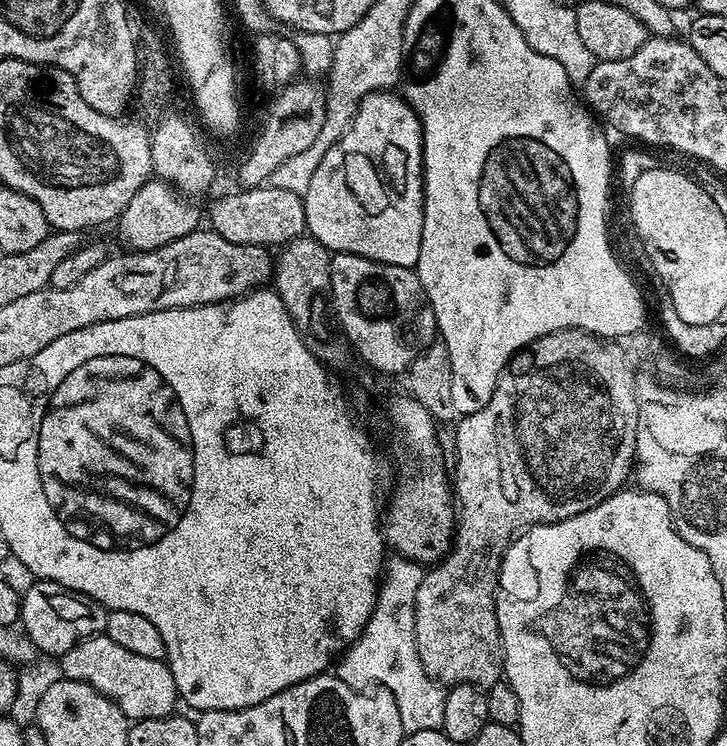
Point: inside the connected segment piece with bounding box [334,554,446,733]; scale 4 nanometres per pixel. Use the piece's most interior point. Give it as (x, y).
(386, 653)

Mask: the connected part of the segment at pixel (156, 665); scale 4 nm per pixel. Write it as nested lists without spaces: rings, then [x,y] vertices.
[[[106,635],[91,636],[66,650],[58,657],[59,675],[66,680],[77,680],[94,686],[98,694],[110,698],[129,722],[171,716],[177,711],[178,697],[174,686],[174,674],[170,674],[164,660],[141,658],[130,650],[110,642]]]

